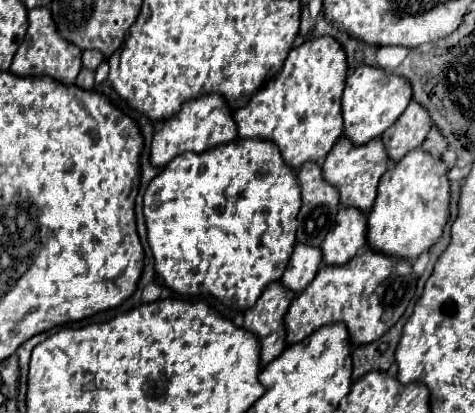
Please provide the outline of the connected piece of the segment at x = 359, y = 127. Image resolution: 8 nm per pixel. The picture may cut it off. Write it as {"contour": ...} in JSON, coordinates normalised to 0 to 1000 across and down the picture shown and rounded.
{"contour":[[[775,157],[749,162],[745,172],[733,177],[728,211],[720,225],[720,288],[724,288],[720,332],[749,356],[783,337],[796,337],[846,278],[846,269],[863,249],[863,235],[867,215],[851,186]]]}

